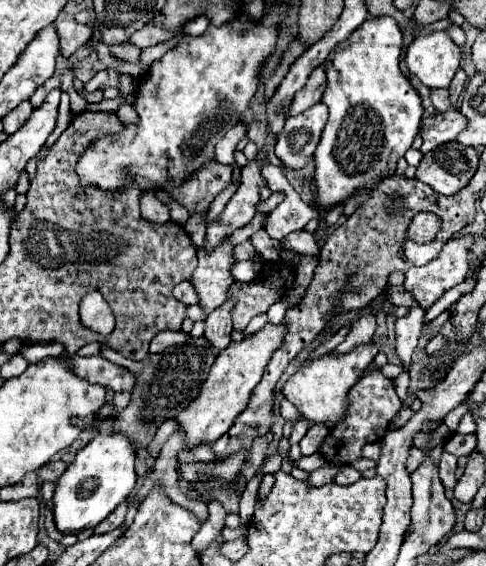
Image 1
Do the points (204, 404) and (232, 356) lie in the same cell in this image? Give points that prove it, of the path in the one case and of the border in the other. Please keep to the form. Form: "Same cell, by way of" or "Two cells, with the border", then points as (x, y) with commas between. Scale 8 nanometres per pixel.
Same cell, by way of (210, 394)

